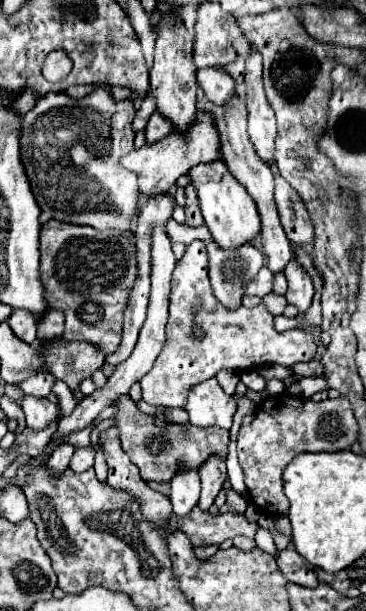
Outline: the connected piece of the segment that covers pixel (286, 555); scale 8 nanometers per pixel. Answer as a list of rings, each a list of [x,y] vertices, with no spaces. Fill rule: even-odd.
[[[294,547],[280,549],[280,551],[276,551],[274,557],[276,557],[276,563],[278,563],[278,569],[282,571],[282,575],[290,583],[296,583],[296,585],[302,585],[302,587],[316,587],[318,585],[318,579],[316,579],[312,565],[308,561],[304,561],[302,557],[298,557]]]

